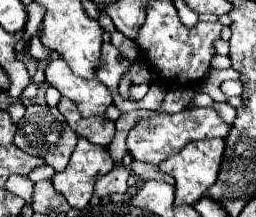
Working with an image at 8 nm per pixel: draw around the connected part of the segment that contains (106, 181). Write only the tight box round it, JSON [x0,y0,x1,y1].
[94,162,130,196]

